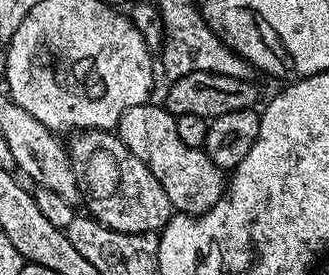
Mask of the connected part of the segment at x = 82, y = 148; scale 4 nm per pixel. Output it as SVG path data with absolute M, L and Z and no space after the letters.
M85 130L69 142L69 153L82 193L87 198L90 217L101 226L126 234L149 234L162 231L173 213L165 188L157 184L157 176L125 148L118 133L110 130Z

